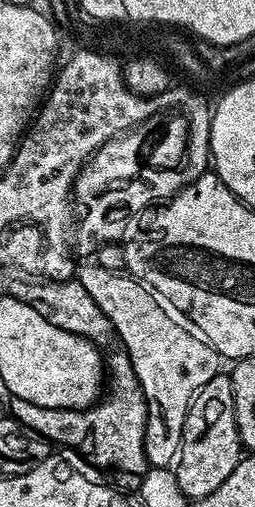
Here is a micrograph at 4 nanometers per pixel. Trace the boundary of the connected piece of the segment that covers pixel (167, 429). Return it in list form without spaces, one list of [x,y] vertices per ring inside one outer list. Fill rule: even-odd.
[[[88,262],[83,269],[78,269],[77,278],[81,286],[101,306],[103,313],[113,322],[118,343],[123,345],[123,350],[131,360],[133,370],[139,379],[141,390],[145,398],[155,407],[159,407],[159,412],[148,411],[147,433],[145,434],[145,454],[147,462],[151,468],[171,468],[176,463],[179,455],[179,447],[183,445],[183,427],[187,411],[190,410],[195,396],[214,376],[220,375],[221,357],[212,344],[208,344],[198,332],[192,330],[188,325],[181,322],[173,322],[169,314],[163,309],[163,304],[146,284],[140,280],[134,280],[130,274],[123,272],[111,272],[108,268],[102,268],[100,264]]]

